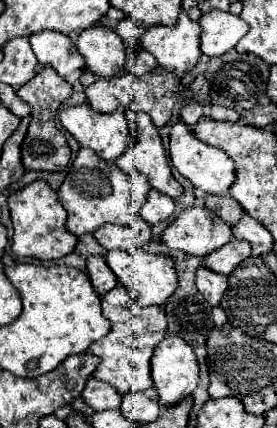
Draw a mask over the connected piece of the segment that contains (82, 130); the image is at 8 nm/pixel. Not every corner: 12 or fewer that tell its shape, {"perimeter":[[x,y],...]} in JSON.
{"perimeter":[[88,104],[60,112],[60,122],[104,160],[130,144],[124,108]]}

